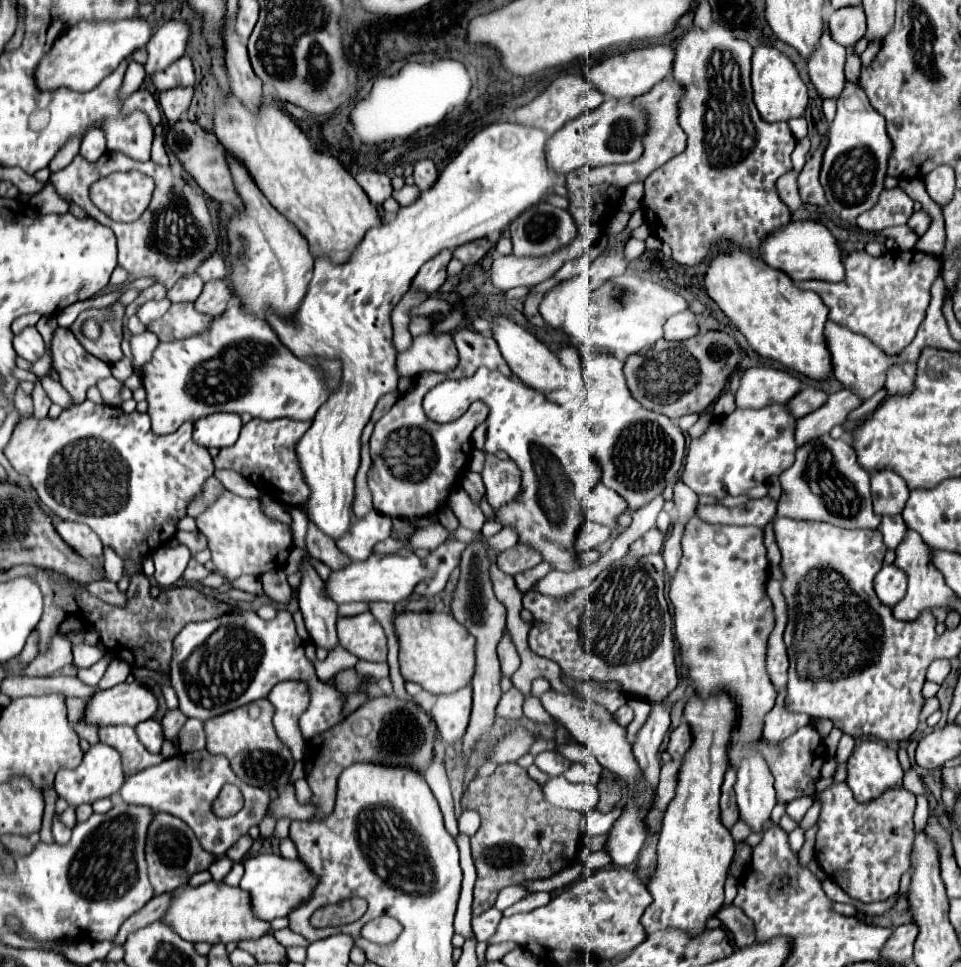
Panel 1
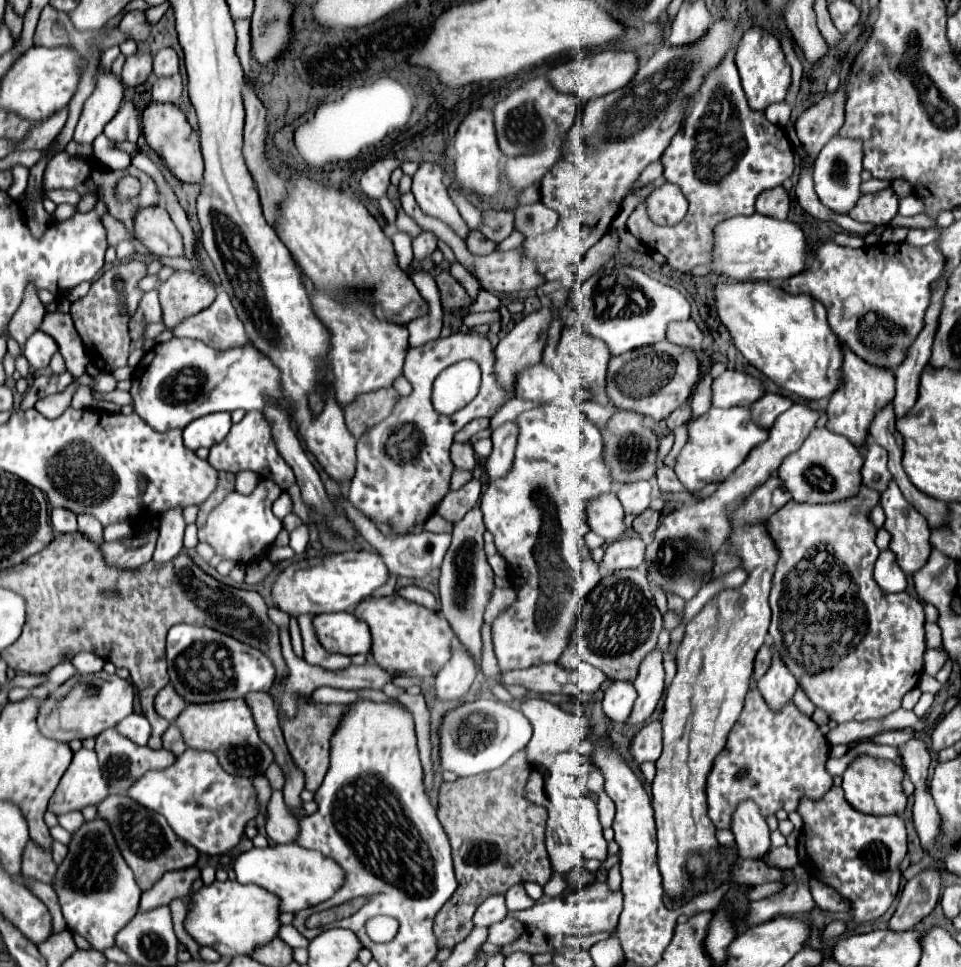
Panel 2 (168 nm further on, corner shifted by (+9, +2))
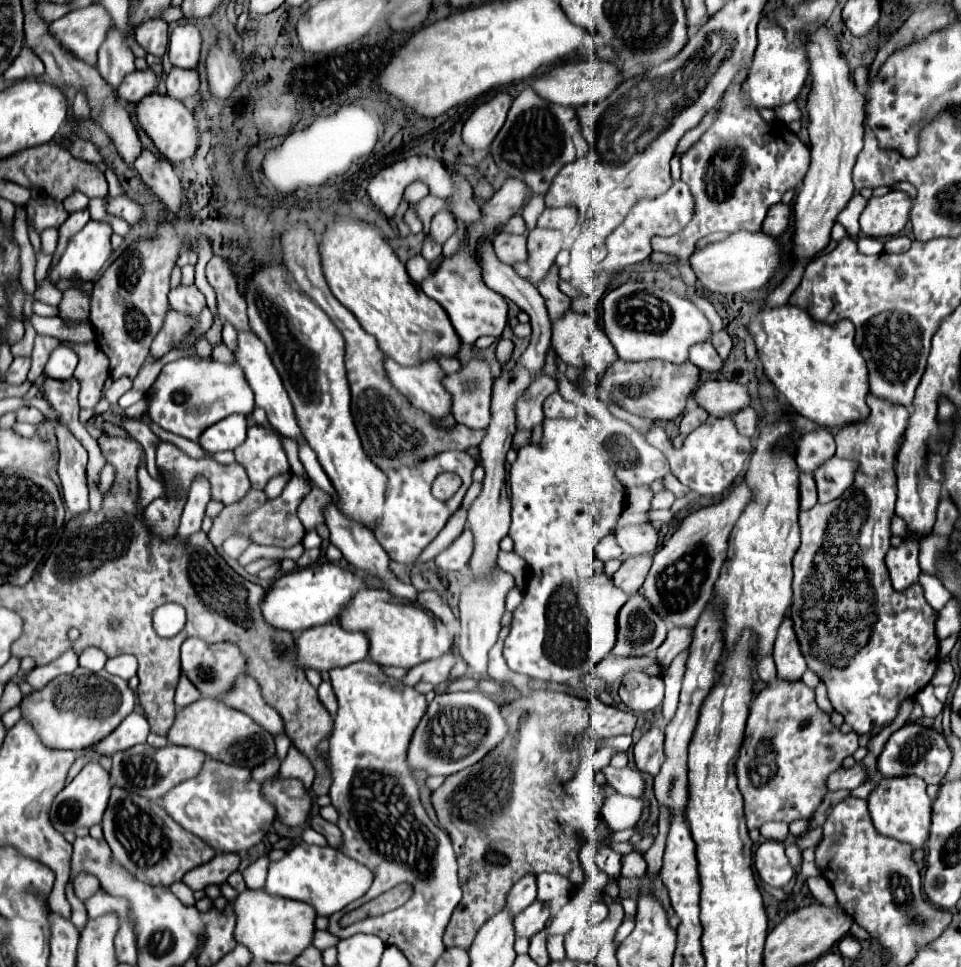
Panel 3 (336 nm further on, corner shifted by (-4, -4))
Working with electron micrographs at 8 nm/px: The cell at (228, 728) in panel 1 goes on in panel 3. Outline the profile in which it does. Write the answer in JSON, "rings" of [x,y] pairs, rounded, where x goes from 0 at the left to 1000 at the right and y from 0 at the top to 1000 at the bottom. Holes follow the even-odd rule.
{"rings":[[[208,722],[204,724],[204,728],[196,728],[196,732],[183,734],[183,745],[173,759],[173,765],[183,771],[210,776],[223,786],[250,792],[250,794],[254,792],[264,794],[266,790],[273,790],[277,784],[281,784],[287,778],[285,761],[281,757],[275,757],[254,736],[237,732],[229,724],[221,724],[221,722]]]}

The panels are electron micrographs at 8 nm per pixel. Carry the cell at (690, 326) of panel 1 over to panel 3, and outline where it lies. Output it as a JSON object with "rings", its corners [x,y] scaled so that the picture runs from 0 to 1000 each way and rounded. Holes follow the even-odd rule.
{"rings":[[[741,354],[720,358],[718,360],[718,374],[722,378],[726,378],[730,385],[739,385],[739,387],[743,387],[751,381],[751,370],[747,368]]]}

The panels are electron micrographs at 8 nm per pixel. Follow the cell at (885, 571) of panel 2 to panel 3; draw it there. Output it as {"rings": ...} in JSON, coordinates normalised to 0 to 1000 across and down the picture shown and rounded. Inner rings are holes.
{"rings":[[[939,560],[932,567],[926,567],[922,573],[922,587],[928,598],[928,606],[932,610],[941,610],[947,604],[955,602],[957,583],[955,583],[955,569],[953,560]]]}

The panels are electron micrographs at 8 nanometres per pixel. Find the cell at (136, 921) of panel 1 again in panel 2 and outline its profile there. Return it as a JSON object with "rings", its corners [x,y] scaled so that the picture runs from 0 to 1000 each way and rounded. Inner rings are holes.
{"rings":[[[199,896],[197,900],[174,902],[157,920],[149,922],[145,943],[153,943],[165,937],[176,937],[182,929],[195,929],[203,908],[207,908],[205,896]]]}

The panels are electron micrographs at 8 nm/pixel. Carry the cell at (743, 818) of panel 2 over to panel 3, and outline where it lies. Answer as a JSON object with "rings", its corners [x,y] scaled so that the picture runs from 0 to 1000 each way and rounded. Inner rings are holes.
{"rings":[[[795,869],[785,881],[785,896],[791,910],[803,918],[816,918],[826,906],[814,871]]]}

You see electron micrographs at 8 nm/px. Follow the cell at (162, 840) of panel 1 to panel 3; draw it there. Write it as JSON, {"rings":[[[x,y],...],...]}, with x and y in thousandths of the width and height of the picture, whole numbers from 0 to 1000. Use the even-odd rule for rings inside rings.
{"rings":[[[121,813],[117,815],[117,823],[108,840],[106,856],[108,867],[117,877],[117,887],[137,902],[146,912],[158,916],[175,916],[185,912],[194,902],[225,885],[223,877],[216,877],[216,873],[212,873],[212,869],[206,865],[191,860],[191,856],[187,856],[187,852],[183,852],[183,848],[179,848],[171,836]]]}

